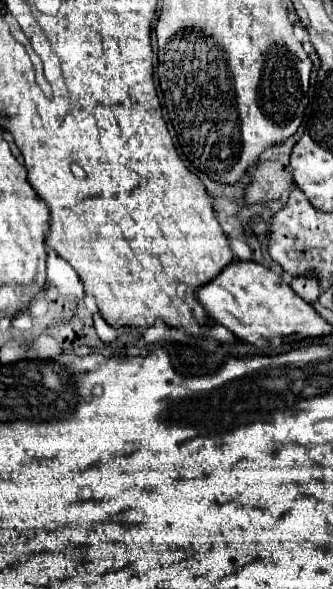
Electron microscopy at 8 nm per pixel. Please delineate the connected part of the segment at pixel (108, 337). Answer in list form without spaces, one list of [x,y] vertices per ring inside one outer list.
[[[95,313],[95,329],[97,329],[99,339],[101,339],[105,345],[109,345],[109,343],[113,343],[113,341],[117,339],[117,331],[115,331],[111,325],[107,325],[107,321],[105,321],[99,313]]]

